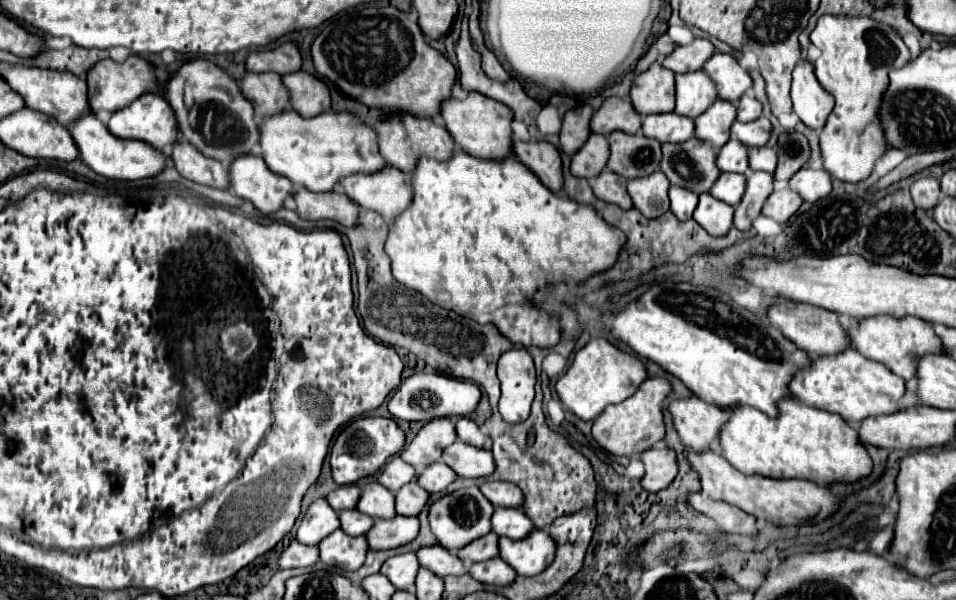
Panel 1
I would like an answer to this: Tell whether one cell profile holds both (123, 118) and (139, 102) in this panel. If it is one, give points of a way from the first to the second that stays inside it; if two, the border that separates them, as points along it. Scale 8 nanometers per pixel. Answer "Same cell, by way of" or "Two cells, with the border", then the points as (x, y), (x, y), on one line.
Same cell, by way of (136, 116)

